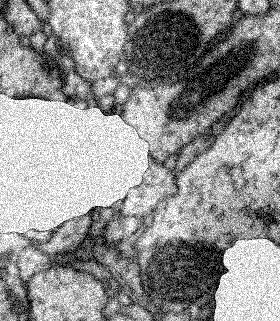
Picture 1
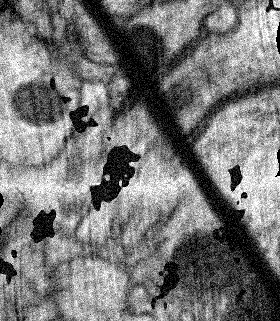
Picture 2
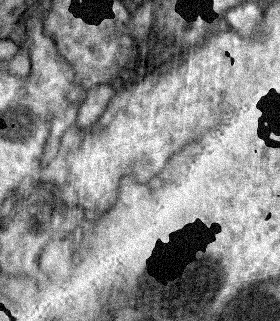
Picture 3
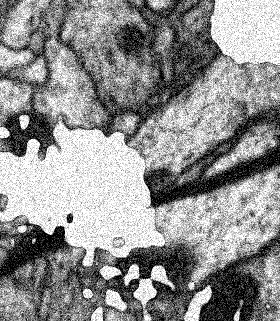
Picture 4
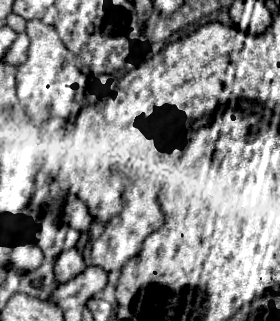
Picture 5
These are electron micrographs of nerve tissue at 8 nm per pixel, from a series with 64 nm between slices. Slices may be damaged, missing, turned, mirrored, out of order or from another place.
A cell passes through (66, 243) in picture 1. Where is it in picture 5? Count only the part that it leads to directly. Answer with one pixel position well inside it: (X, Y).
(70, 264)

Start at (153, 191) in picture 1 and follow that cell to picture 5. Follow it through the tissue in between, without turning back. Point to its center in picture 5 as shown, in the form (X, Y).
(123, 237)

